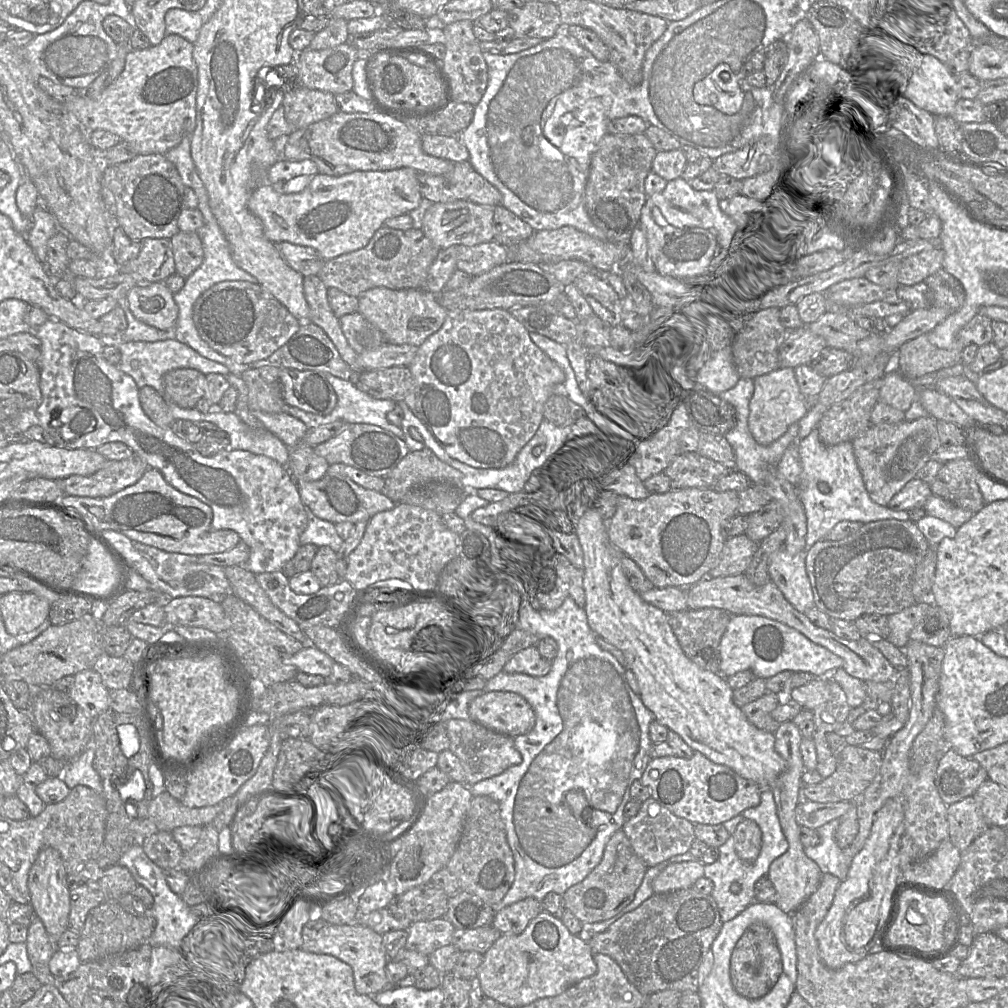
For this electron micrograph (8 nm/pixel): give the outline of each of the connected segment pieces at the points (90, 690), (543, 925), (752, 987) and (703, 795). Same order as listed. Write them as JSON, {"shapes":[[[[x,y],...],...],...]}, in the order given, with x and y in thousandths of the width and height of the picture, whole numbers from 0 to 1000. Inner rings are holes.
{"shapes":[[[[92,663],[73,670],[68,690],[90,712],[95,712],[108,702],[108,684]]],[[[537,904],[516,927],[497,927],[480,946],[473,970],[483,990],[505,999],[522,998],[534,991],[553,988],[575,972],[589,967],[592,958],[583,935],[568,928],[559,915],[542,904]]],[[[757,917],[744,918],[731,934],[724,951],[724,971],[728,982],[744,992],[756,990],[777,965],[775,946],[766,924]]],[[[690,745],[685,753],[671,749],[647,752],[635,776],[645,783],[646,791],[656,800],[688,817],[716,817],[755,795],[756,782],[750,777]]]]}

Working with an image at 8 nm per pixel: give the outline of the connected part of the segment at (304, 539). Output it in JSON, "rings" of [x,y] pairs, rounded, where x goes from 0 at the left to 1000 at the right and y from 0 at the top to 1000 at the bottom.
{"rings":[[[304,503],[304,510],[306,521],[298,532],[298,542],[304,540],[311,540],[315,544],[325,542],[334,548],[341,536],[334,530],[332,520],[315,514],[306,503]]]}

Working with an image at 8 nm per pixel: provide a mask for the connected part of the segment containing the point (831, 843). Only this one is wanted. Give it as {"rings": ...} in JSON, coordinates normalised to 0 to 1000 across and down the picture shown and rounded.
{"rings":[[[827,813],[810,822],[813,836],[807,840],[799,840],[798,846],[813,859],[815,867],[825,867],[835,874],[841,868],[846,850],[838,847],[837,842],[828,834],[832,818],[833,813]]]}

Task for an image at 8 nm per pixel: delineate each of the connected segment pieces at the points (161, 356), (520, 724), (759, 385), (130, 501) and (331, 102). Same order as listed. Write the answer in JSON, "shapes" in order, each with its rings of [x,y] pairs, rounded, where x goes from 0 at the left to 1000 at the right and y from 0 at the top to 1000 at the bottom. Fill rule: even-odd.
{"shapes":[[[[173,334],[155,339],[118,338],[112,342],[117,344],[120,349],[120,357],[117,364],[133,376],[136,384],[138,386],[144,383],[151,384],[161,393],[163,390],[161,375],[167,368],[170,367],[189,365],[196,367],[202,372],[217,370],[225,373],[228,371],[228,368],[224,363],[199,353],[189,344],[176,338]]],[[[480,687],[466,699],[466,712],[480,721],[506,731],[525,727],[532,712],[527,699],[515,688]]],[[[773,365],[748,376],[748,390],[743,400],[743,428],[751,440],[762,442],[777,433],[785,422],[792,420],[803,405],[803,399],[793,387],[788,366]]],[[[147,464],[134,480],[110,492],[90,494],[63,491],[59,496],[63,501],[74,504],[98,527],[116,527],[165,548],[187,551],[217,549],[231,544],[239,536],[234,527],[211,526],[210,505],[170,482],[154,464]]],[[[301,85],[282,89],[281,106],[289,131],[324,118],[336,110],[330,93]]]]}

